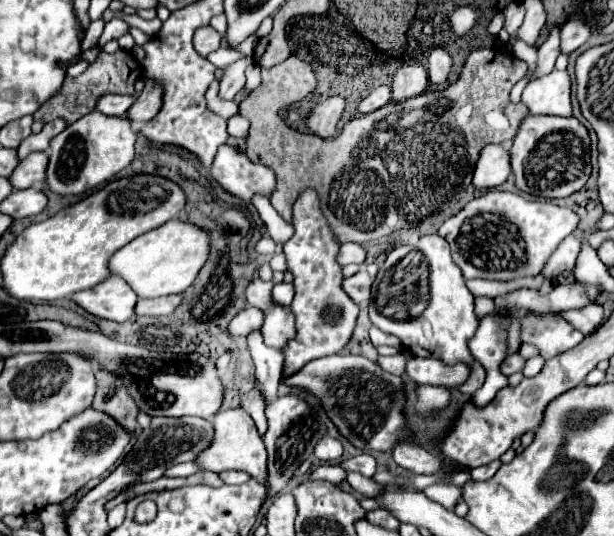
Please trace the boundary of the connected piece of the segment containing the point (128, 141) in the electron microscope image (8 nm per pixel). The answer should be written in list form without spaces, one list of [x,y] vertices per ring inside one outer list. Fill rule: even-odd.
[[[90,111],[82,119],[68,125],[66,131],[62,131],[50,143],[48,149],[50,163],[46,171],[48,177],[46,181],[50,185],[50,191],[60,195],[76,195],[104,185],[104,181],[112,179],[118,171],[122,171],[126,165],[132,163],[134,143],[136,143],[136,133],[130,125],[130,119],[110,117],[98,111]]]

